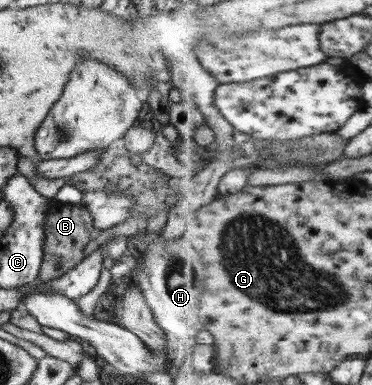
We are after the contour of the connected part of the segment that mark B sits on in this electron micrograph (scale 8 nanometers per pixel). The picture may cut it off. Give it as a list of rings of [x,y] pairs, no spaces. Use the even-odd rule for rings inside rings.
[[[53,198],[48,199],[49,207],[44,215],[45,237],[42,245],[42,260],[38,269],[39,281],[47,281],[72,269],[72,267],[86,256],[83,247],[92,233],[92,217],[87,208],[79,204],[59,204]]]

